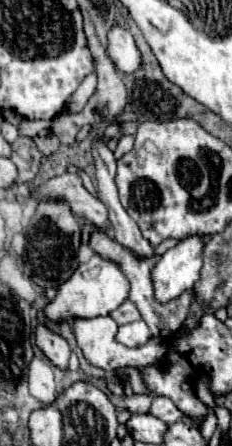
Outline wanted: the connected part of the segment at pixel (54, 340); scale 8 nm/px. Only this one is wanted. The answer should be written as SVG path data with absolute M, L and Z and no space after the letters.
M37 325L35 331L35 339L37 339L37 347L43 351L43 355L61 371L69 369L69 357L71 357L71 349L67 345L67 341L63 337L59 337L57 333L49 331L45 325Z

